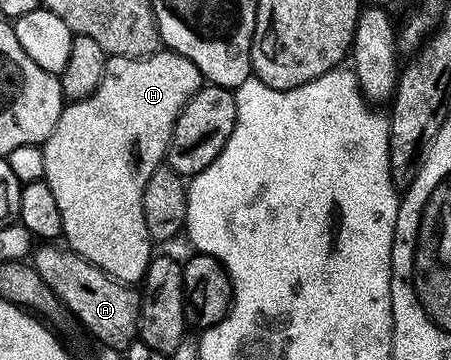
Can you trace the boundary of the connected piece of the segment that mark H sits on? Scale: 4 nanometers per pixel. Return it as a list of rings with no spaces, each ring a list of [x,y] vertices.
[[[166,48],[145,58],[108,57],[101,84],[88,98],[67,102],[53,132],[42,143],[45,160],[42,181],[49,184],[53,200],[57,200],[66,245],[118,282],[139,284],[143,281],[153,257],[153,241],[146,231],[142,193],[154,170],[166,159],[179,113],[204,82],[193,60]]]

